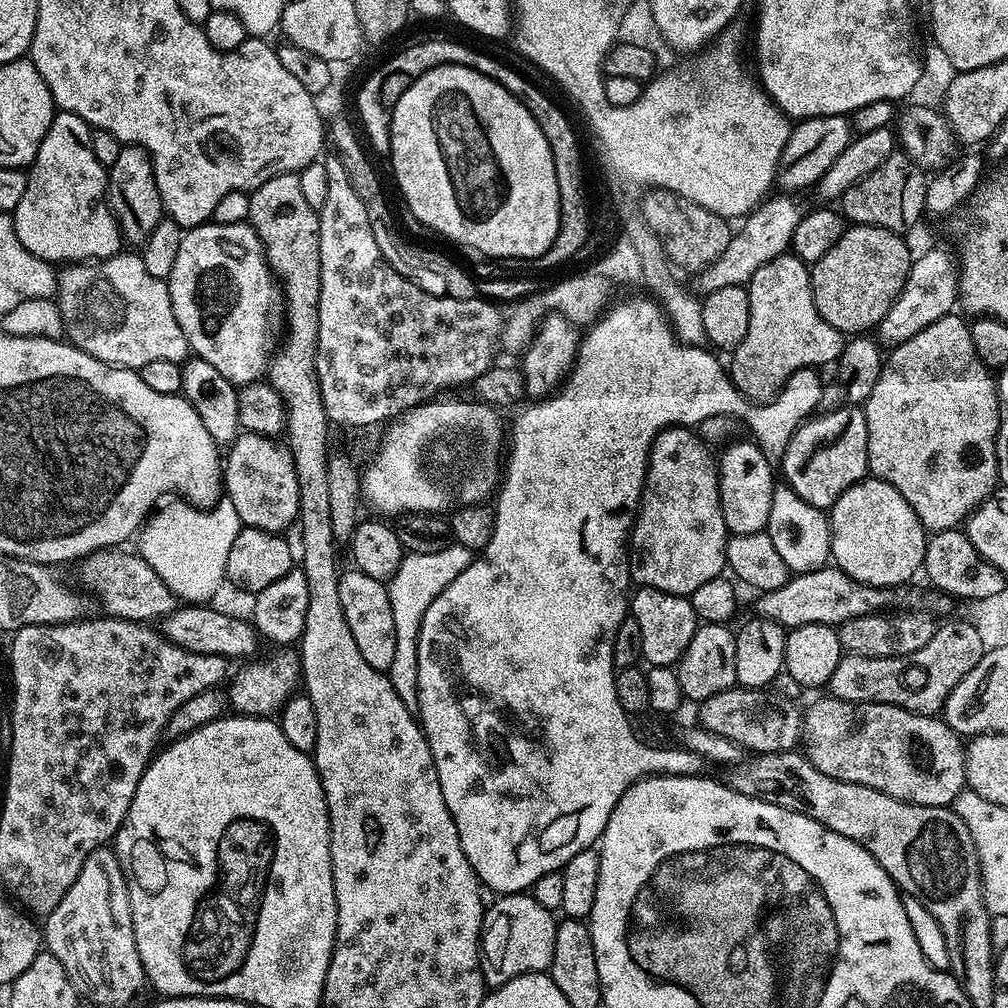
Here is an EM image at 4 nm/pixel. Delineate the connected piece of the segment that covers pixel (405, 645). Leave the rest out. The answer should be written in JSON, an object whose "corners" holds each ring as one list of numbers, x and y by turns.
{"corners":[[450,543,442,550,432,554,410,552,392,579,387,581,388,597,390,598,390,614,394,614,394,662,387,670,387,678,398,690,398,698,406,702,406,710,413,714,419,713,418,706,418,638,422,630,422,618,426,618,426,610,430,610,430,602,466,570,474,559,473,549,458,543]]}

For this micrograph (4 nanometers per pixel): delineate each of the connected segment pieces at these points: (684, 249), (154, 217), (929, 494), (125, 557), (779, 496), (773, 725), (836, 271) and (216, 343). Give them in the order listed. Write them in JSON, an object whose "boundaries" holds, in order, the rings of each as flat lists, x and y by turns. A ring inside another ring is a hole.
{"boundaries":[[[664,188,645,193,644,208,642,207,644,222,664,243,664,253,677,269,685,268,688,272,702,274,722,258,734,235,733,225,729,221]],[[135,146,121,147,118,159,114,161,114,166,106,169,106,175,106,203,120,228,121,237,137,246,147,244,150,234,165,215,164,203,158,194,158,182,154,178,154,166,147,150]],[[959,314,943,316,887,353,878,382,862,407,868,435,868,471,898,490,929,533,960,528,972,511,998,487,996,435,1002,419,998,380,974,350,969,321]],[[101,550,91,557,92,572,96,575,96,590,104,598,107,615,117,620,160,622,178,607,178,597,154,574,152,567,135,551]],[[785,484,777,485,771,499,766,531,789,571,799,574,823,567,831,557,831,523,819,508,810,506]],[[737,686,722,690,722,694,714,694,714,698,699,701,698,724,714,734,722,734,722,738,730,738,730,742,752,754,790,752,801,743,804,731,802,708,796,703,795,699,782,696,775,690]],[[852,224,845,227,842,238,838,238,838,242,834,242,826,254,822,254,822,258,811,265,814,306,818,306,818,314,822,314,822,318,826,318,834,330,845,334,868,334,882,322,882,318,886,318,902,286,906,286,906,278,912,269,914,252,908,249,904,240,907,239,898,232,869,224]],[[205,222,199,224,197,228,187,229,181,235,180,245,178,246,178,258,174,258,174,270,170,270,168,275,168,289,170,290,170,302,174,306,174,318,178,318,178,326,182,326,182,334,186,334,188,339,188,347,199,359,210,362,210,366,214,366,214,370,218,370,218,374,222,374,222,378,226,378,234,385,254,384,261,379,260,376,269,371,270,368,270,352,268,356,268,347,272,344,272,311,276,308,276,292,278,296,278,288,272,285,274,282,274,273,269,267,264,257,264,247,258,238,258,234,253,230,252,225,245,222,243,224,217,224,215,222]]]}

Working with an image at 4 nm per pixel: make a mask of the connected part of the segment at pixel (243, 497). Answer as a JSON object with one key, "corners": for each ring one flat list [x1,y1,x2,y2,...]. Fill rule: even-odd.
{"corners":[[241,431,226,452,226,463,222,468,222,488,226,498,234,502,238,518,245,528,257,528,277,534,287,533,287,528,297,523,300,514,300,495,298,494,298,474,292,461,292,451,279,439,253,432]]}

